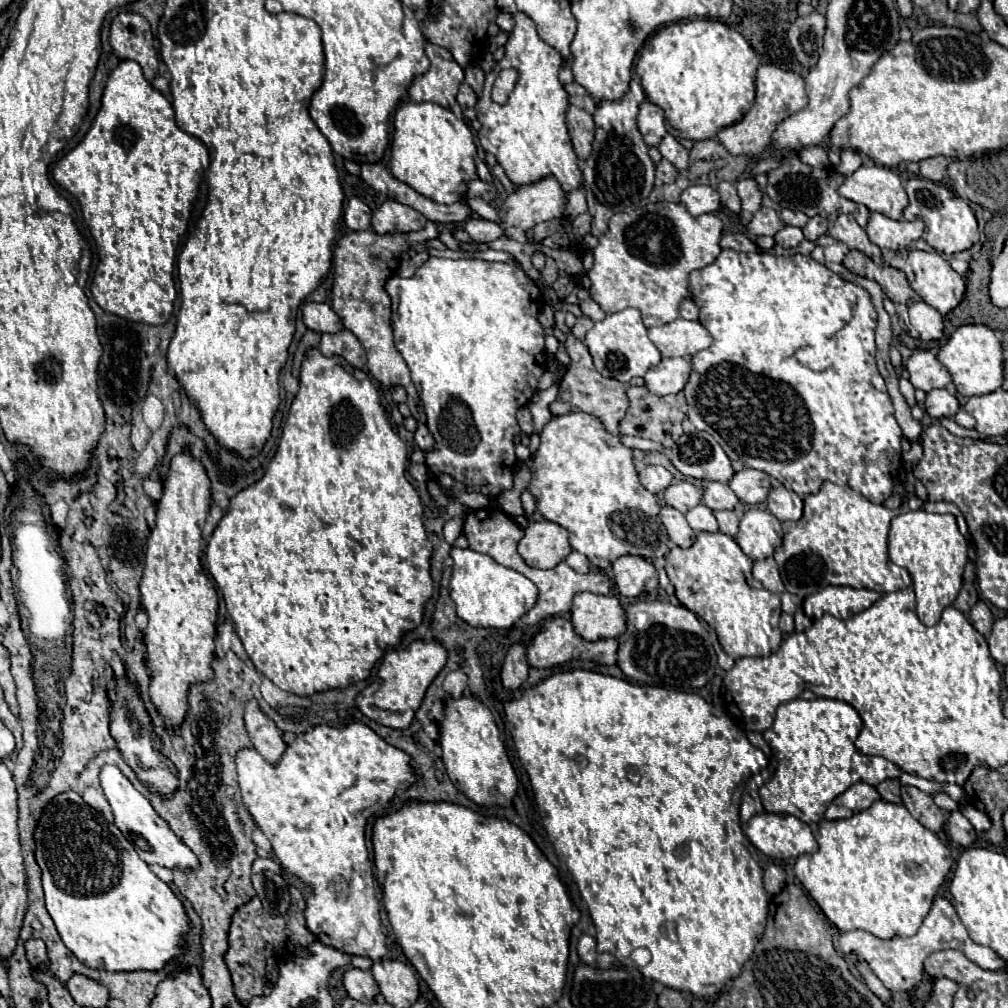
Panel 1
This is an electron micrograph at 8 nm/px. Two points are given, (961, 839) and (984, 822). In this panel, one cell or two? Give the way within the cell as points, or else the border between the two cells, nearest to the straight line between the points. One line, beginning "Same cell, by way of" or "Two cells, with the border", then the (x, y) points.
Two cells, with the border (961, 810), (961, 812), (970, 820), (970, 823), (974, 826), (974, 829), (979, 834)

